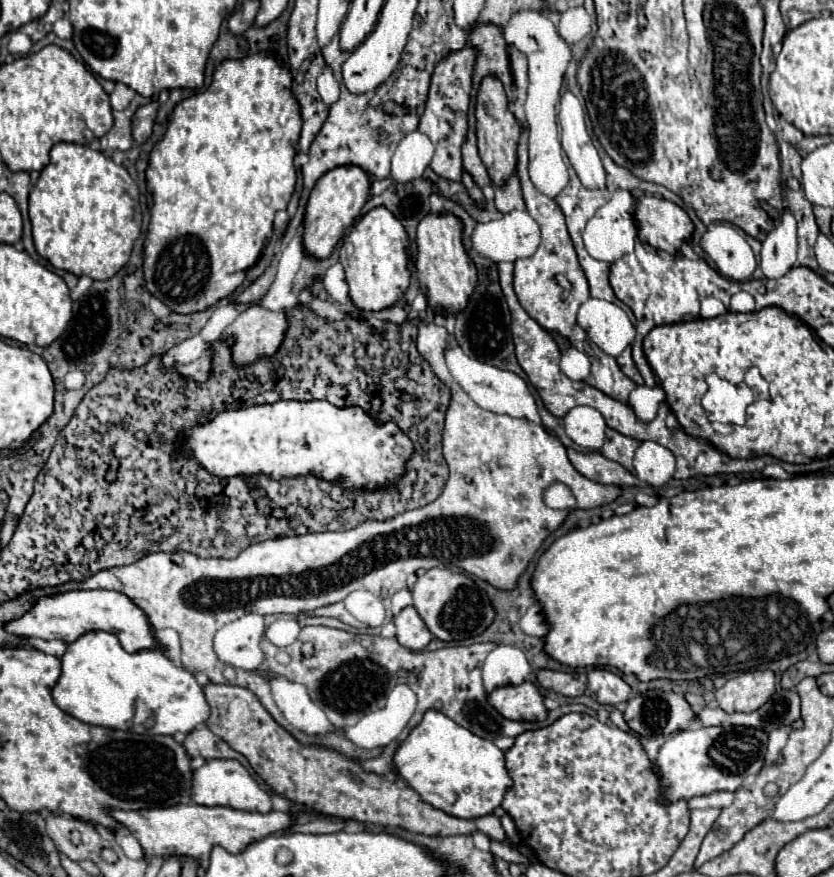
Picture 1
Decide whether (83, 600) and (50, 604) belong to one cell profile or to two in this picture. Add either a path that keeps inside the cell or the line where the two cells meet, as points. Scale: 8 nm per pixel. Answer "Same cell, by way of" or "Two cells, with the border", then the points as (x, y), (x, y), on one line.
Same cell, by way of (66, 606)

